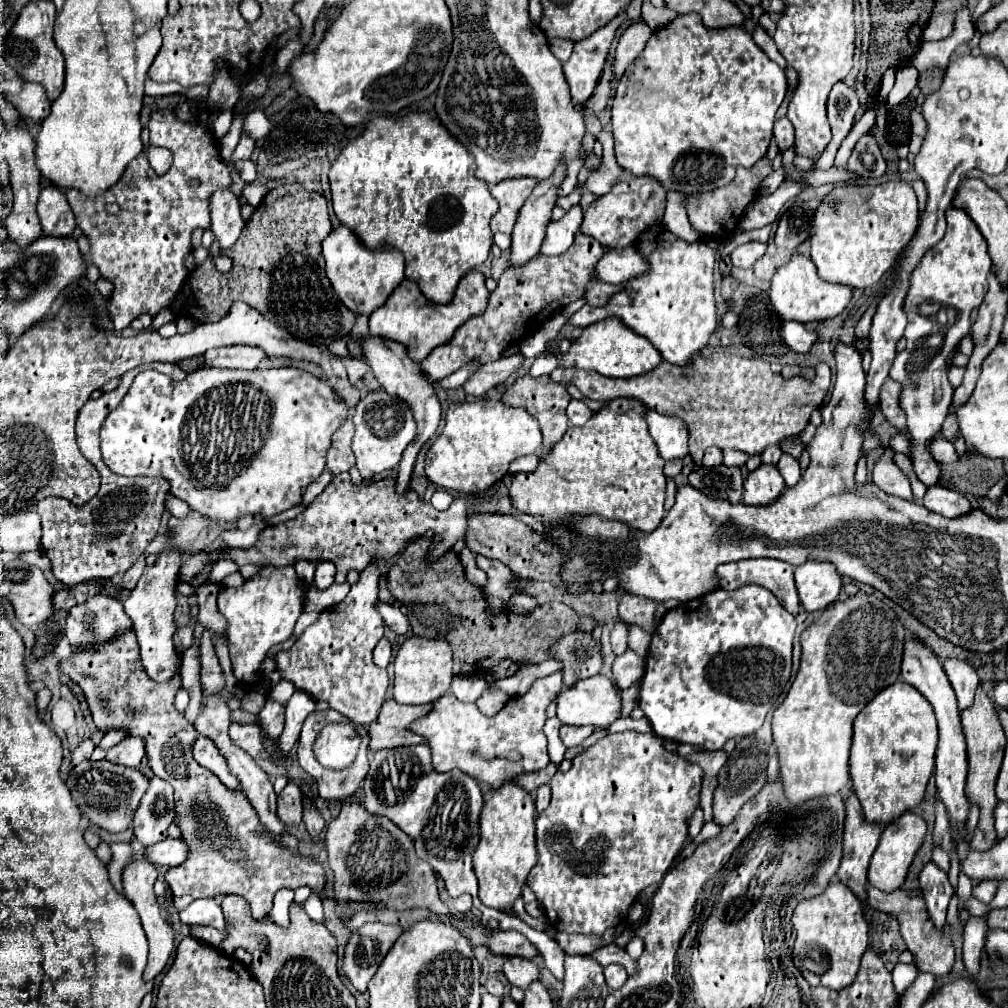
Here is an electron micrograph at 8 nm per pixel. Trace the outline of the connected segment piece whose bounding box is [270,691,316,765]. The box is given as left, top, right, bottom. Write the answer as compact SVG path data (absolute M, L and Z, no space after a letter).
M296 691L290 697L290 701L286 703L286 725L284 725L282 735L278 737L276 755L270 755L270 761L274 765L286 765L288 763L290 751L300 737L302 723L314 709L316 709L316 701L304 691Z

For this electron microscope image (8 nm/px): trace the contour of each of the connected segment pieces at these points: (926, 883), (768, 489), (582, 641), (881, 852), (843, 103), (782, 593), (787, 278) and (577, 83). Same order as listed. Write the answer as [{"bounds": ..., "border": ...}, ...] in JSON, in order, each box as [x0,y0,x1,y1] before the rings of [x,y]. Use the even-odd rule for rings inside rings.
[{"bounds":[920,861,954,929],"border":[[[934,861],[926,863],[926,867],[920,873],[920,891],[926,903],[928,917],[932,919],[936,929],[944,929],[946,909],[948,909],[950,897],[954,895],[954,889],[948,881],[948,873],[944,873]]]},{"bounds":[742,463,786,505],"border":[[[762,463],[754,471],[748,473],[744,483],[742,503],[746,505],[768,505],[780,497],[786,483],[778,473],[776,465]]]},{"bounds":[550,633,602,687],"border":[[[572,633],[560,639],[550,653],[556,657],[556,661],[564,663],[562,675],[566,687],[572,687],[576,681],[600,673],[602,653],[600,645],[592,639],[592,635]]]},{"bounds":[868,811,926,893],"border":[[[910,811],[900,815],[900,819],[894,819],[892,823],[888,823],[882,831],[880,843],[874,851],[870,867],[868,867],[868,883],[872,887],[878,887],[878,889],[886,891],[886,893],[902,887],[902,883],[906,879],[906,873],[908,873],[908,867],[910,867],[916,851],[924,843],[924,837],[926,837],[926,823],[922,821],[922,817],[918,817]]]},{"bounds":[812,81,860,169],"border":[[[838,81],[828,97],[828,121],[832,127],[832,141],[824,151],[824,157],[812,165],[812,169],[830,169],[834,165],[836,151],[842,143],[842,139],[848,135],[848,131],[854,125],[854,113],[858,111],[860,101],[852,87]],[[838,115],[838,117],[836,117]]]},{"bounds":[716,559,800,615],"border":[[[746,559],[722,563],[722,567],[716,569],[716,575],[720,575],[720,589],[738,589],[756,583],[772,591],[790,613],[796,615],[800,609],[798,591],[794,585],[794,567],[790,563],[778,559]]]},{"bounds":[768,253,852,323],"border":[[[796,253],[786,265],[776,269],[770,281],[768,297],[772,307],[782,319],[810,323],[810,321],[824,321],[828,317],[836,317],[838,313],[842,313],[852,299],[852,289],[846,285],[836,285],[836,283],[832,285],[822,281],[816,273],[816,265],[812,263],[812,259]]]},{"bounds":[564,11,626,105],"border":[[[622,11],[612,23],[600,27],[600,31],[592,33],[590,37],[586,37],[584,41],[578,41],[574,45],[570,59],[564,63],[564,75],[570,85],[572,105],[584,103],[592,95],[592,91],[600,79],[604,59],[610,51],[614,33],[616,33],[618,25],[626,20],[626,12]]]}]

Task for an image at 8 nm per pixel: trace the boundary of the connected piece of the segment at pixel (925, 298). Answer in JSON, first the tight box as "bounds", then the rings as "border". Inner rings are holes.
{"bounds":[890,207,992,487],"border":[[[956,207],[946,211],[946,235],[930,247],[912,271],[910,289],[904,299],[908,325],[904,331],[906,351],[898,353],[890,369],[890,377],[902,385],[900,407],[906,413],[906,429],[910,435],[910,457],[918,479],[932,487],[938,483],[938,463],[928,453],[930,441],[940,433],[948,407],[952,403],[952,385],[948,381],[946,357],[970,331],[970,313],[984,301],[988,291],[988,273],[992,261],[986,251],[986,241],[976,223]]]}

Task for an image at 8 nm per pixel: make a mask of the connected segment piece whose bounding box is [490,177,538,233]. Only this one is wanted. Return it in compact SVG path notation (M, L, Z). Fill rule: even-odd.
M516 177L516 179L506 179L496 183L490 191L492 197L498 201L498 213L490 221L490 229L502 231L502 233L512 233L514 223L518 219L520 207L532 193L532 189L538 185L538 179L534 177Z

